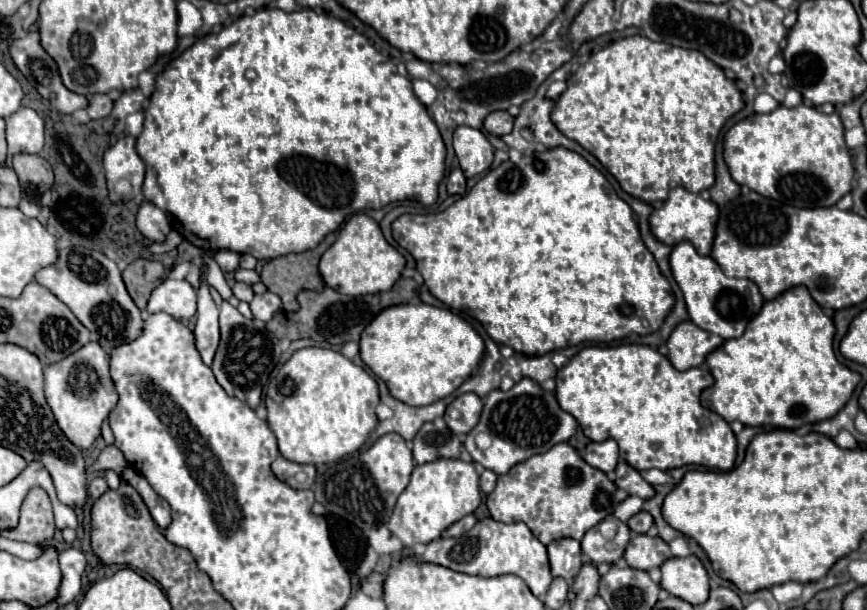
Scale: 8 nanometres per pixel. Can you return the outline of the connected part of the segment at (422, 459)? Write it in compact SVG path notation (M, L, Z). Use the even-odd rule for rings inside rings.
M424 423L414 437L412 455L418 465L440 457L456 459L460 457L460 437L438 423Z

